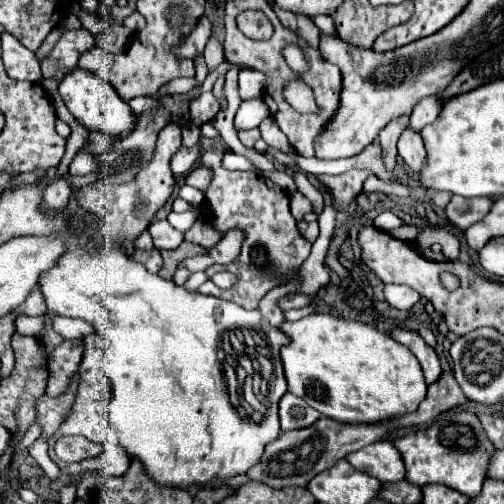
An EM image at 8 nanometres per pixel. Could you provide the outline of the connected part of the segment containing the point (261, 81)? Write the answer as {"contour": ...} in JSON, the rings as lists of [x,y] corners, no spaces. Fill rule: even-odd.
{"contour":[[[240,69],[240,97],[242,99],[264,95],[266,87],[268,87],[268,79],[262,71]]]}

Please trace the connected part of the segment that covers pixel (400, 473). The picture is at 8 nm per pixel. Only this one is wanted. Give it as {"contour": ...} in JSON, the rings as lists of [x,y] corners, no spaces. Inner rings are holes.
{"contour":[[[376,441],[346,457],[362,473],[376,477],[382,483],[394,483],[406,479],[404,461],[398,449],[390,441]]]}

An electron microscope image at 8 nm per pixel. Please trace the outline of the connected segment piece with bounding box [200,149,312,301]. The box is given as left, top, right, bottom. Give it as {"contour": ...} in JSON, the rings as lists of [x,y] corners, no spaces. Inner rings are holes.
{"contour":[[[208,149],[201,156],[200,166],[209,168],[213,172],[212,185],[206,191],[206,201],[210,205],[210,225],[214,225],[220,233],[226,233],[228,229],[242,229],[244,231],[244,245],[242,245],[242,253],[240,257],[230,263],[230,265],[214,265],[210,269],[206,269],[206,275],[214,275],[218,271],[230,271],[234,275],[256,275],[256,301],[262,299],[272,287],[282,285],[286,273],[296,271],[310,255],[310,247],[312,243],[308,239],[304,239],[300,235],[300,231],[296,229],[296,219],[290,213],[290,197],[286,191],[282,191],[278,185],[270,183],[266,185],[264,177],[254,175],[250,171],[228,171],[222,167],[222,157],[225,151],[219,149]]]}

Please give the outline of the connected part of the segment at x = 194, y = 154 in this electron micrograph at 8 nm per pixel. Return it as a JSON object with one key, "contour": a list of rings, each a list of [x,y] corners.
{"contour":[[[194,145],[194,147],[182,147],[174,157],[172,157],[172,169],[176,175],[184,175],[188,173],[192,167],[198,165],[198,159],[200,159],[200,147]]]}

